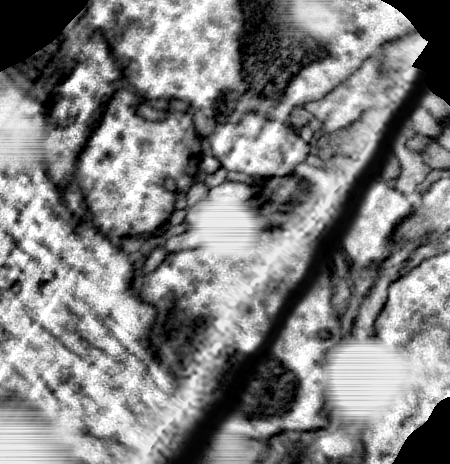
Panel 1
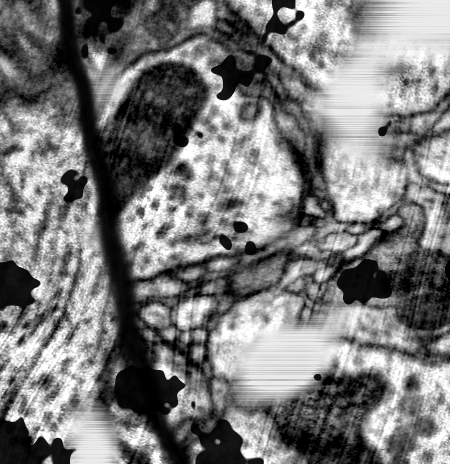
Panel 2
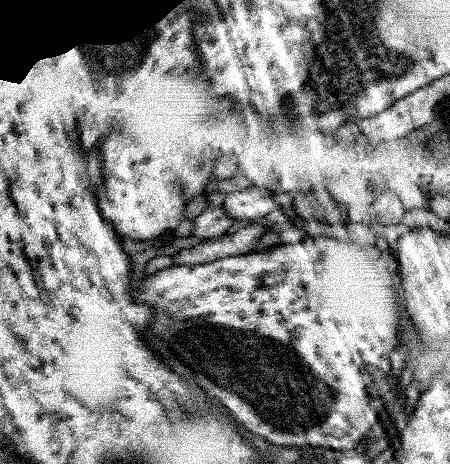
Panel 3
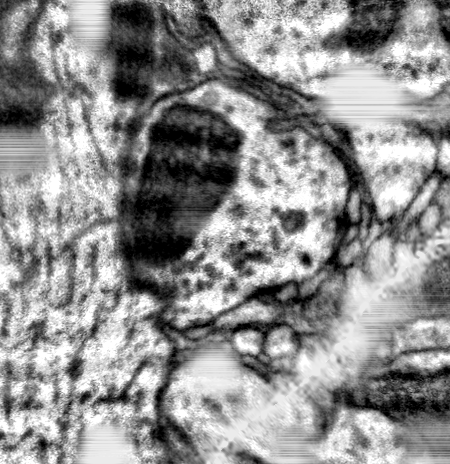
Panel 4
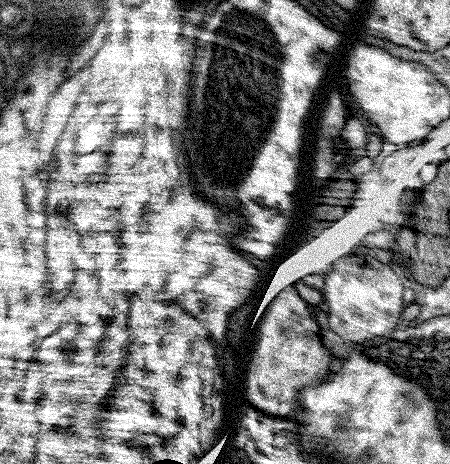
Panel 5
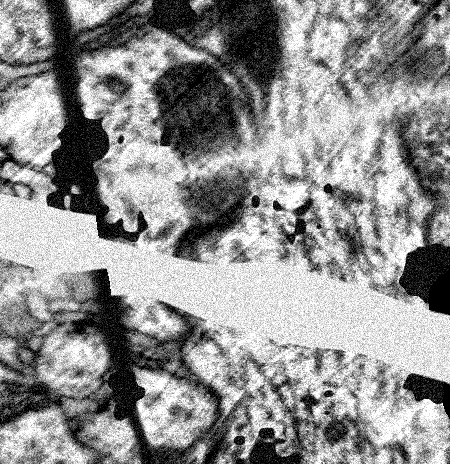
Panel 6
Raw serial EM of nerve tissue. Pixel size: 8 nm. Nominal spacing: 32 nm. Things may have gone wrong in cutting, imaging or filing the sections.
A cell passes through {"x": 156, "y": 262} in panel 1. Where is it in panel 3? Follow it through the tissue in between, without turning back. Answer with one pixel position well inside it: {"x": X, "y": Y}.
{"x": 162, "y": 261}

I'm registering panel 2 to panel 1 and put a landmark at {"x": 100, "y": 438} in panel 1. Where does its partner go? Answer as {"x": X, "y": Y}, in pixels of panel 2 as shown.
{"x": 5, "y": 150}

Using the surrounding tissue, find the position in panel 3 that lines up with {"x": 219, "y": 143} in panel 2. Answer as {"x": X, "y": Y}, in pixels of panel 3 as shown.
{"x": 334, "y": 351}

